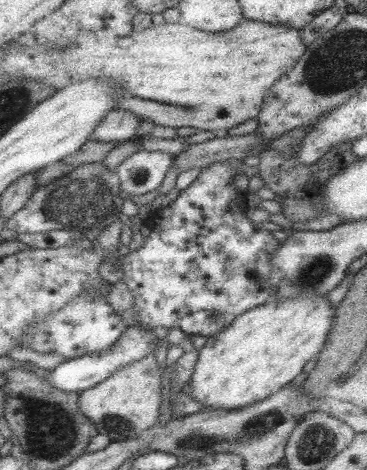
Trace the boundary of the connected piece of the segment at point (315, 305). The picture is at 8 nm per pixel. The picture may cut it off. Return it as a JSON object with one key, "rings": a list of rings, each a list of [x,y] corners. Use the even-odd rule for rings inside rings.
{"rings":[[[325,294],[311,298],[309,296],[285,298],[285,300],[269,298],[265,303],[245,310],[243,314],[233,319],[229,326],[207,337],[207,341],[197,353],[195,368],[189,380],[191,388],[189,396],[201,406],[205,406],[205,409],[213,410],[217,408],[233,410],[258,403],[289,384],[297,374],[301,373],[305,363],[313,356],[317,356],[324,346],[334,318],[335,305],[330,305]]]}

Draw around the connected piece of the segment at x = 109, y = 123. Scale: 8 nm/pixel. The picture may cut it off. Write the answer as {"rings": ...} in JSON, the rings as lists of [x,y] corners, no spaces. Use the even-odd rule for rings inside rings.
{"rings":[[[113,109],[112,112],[105,113],[104,120],[97,125],[96,132],[93,132],[89,140],[119,143],[135,140],[139,137],[137,128],[142,121],[131,110]]]}

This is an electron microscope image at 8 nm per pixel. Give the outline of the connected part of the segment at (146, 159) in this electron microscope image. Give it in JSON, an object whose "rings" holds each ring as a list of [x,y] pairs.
{"rings":[[[139,149],[117,165],[115,172],[119,176],[119,198],[123,200],[117,219],[121,218],[125,200],[130,199],[131,195],[140,196],[159,190],[171,160],[174,157],[167,152]]]}

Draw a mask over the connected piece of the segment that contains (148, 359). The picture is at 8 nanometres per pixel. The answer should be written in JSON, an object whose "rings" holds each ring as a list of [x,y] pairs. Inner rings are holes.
{"rings":[[[151,353],[139,361],[133,361],[133,364],[121,365],[117,372],[111,373],[100,384],[79,393],[80,410],[110,441],[135,437],[158,424],[162,373]]]}

